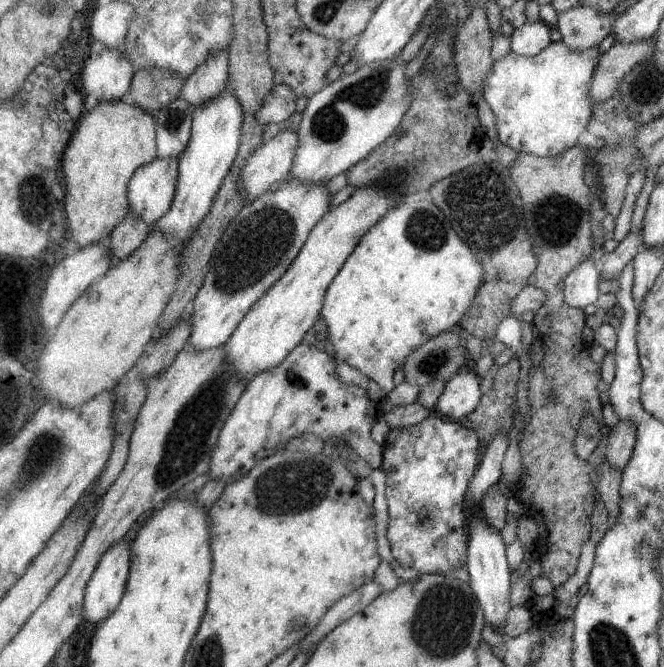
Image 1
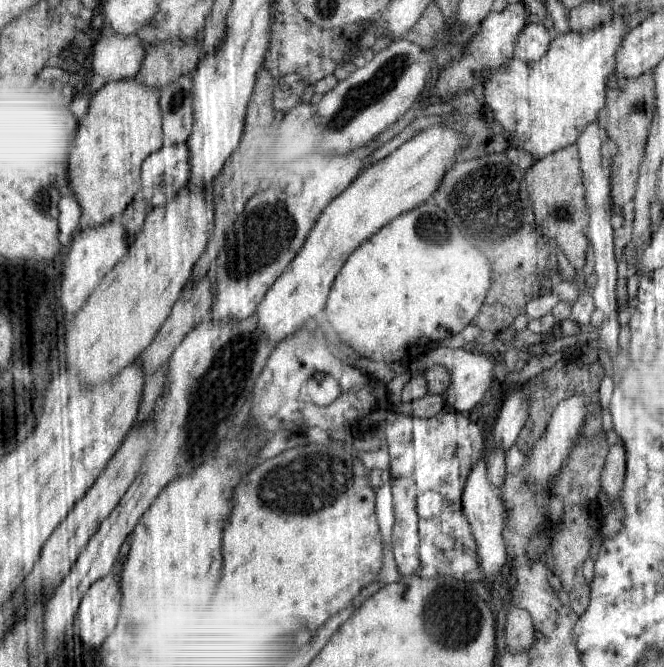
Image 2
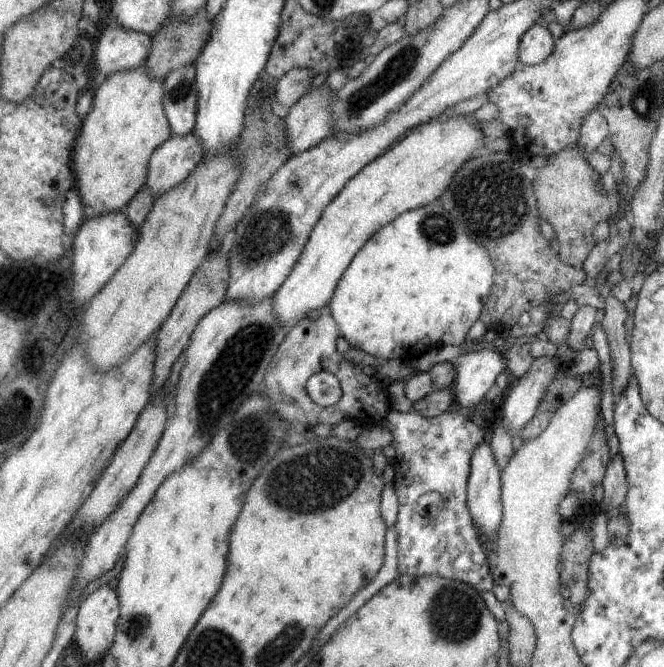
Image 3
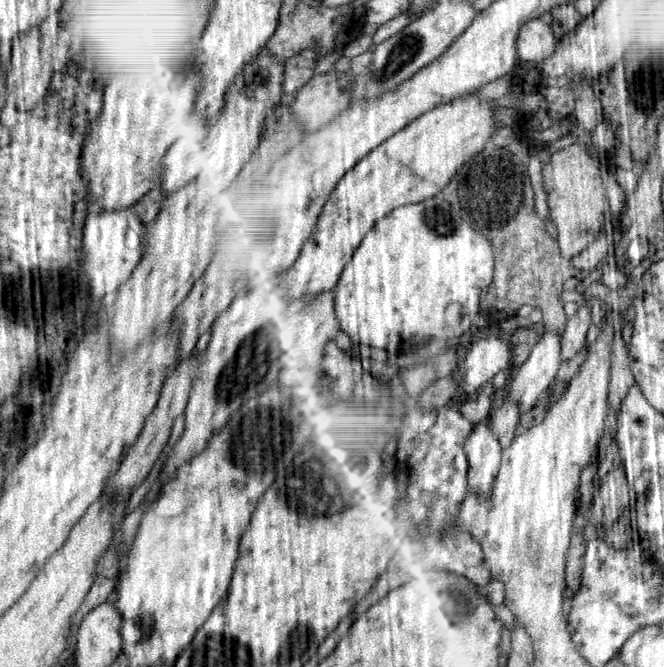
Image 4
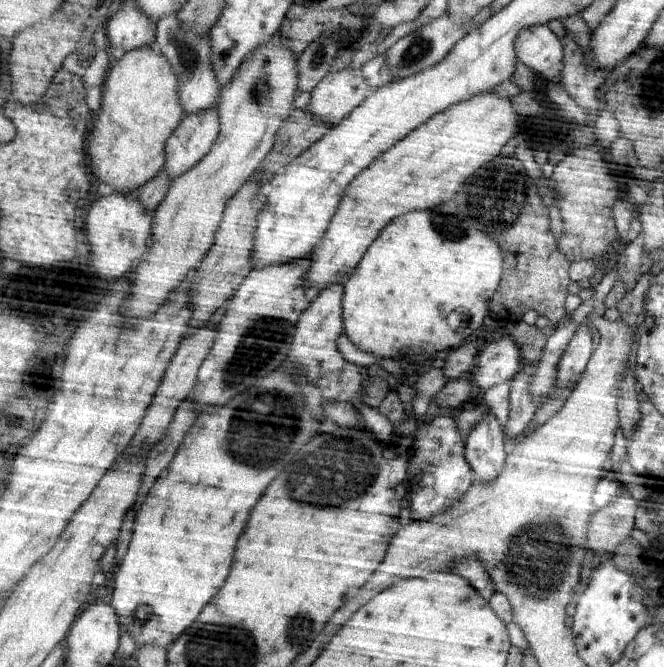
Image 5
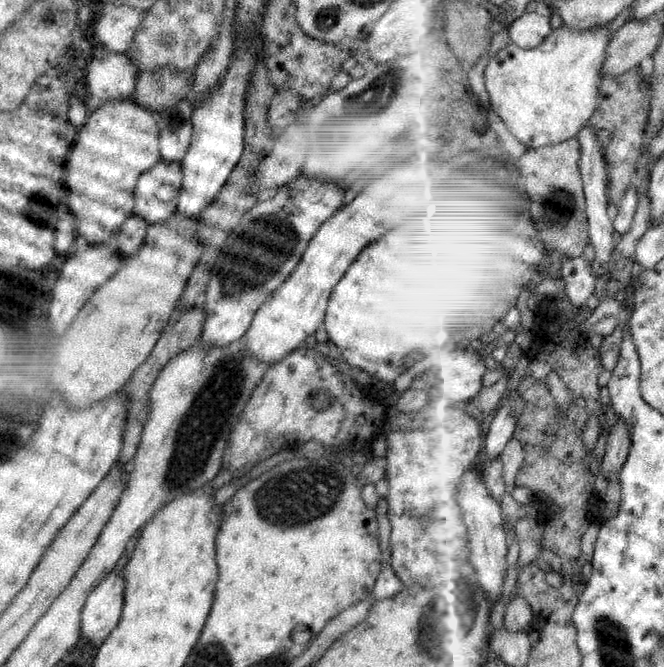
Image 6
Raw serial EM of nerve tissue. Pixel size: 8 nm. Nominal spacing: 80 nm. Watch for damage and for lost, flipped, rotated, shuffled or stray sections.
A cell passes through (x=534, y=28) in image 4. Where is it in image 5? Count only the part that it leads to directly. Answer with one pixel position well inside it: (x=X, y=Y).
(x=539, y=48)

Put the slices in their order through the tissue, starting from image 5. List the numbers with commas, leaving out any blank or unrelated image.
5, 4, 3, 2, 6, 1

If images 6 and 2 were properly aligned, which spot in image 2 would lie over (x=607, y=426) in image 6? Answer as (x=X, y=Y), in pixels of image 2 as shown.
(x=607, y=436)

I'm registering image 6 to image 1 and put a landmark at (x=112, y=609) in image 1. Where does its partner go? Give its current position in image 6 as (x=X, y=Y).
(x=112, y=619)

